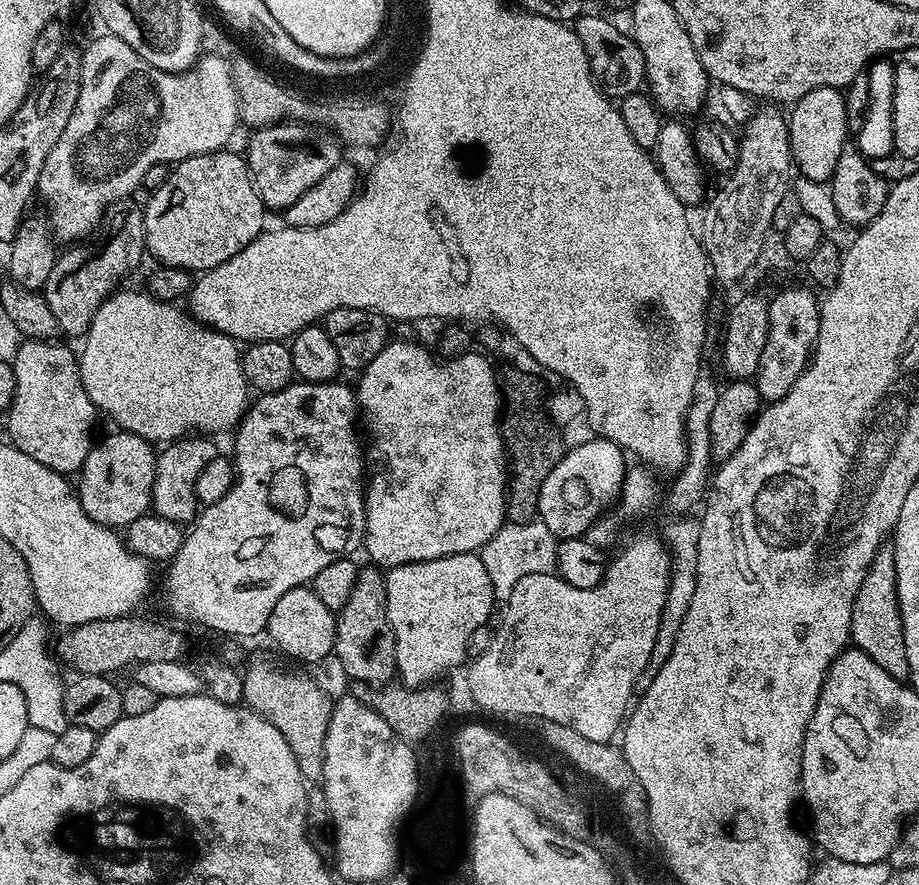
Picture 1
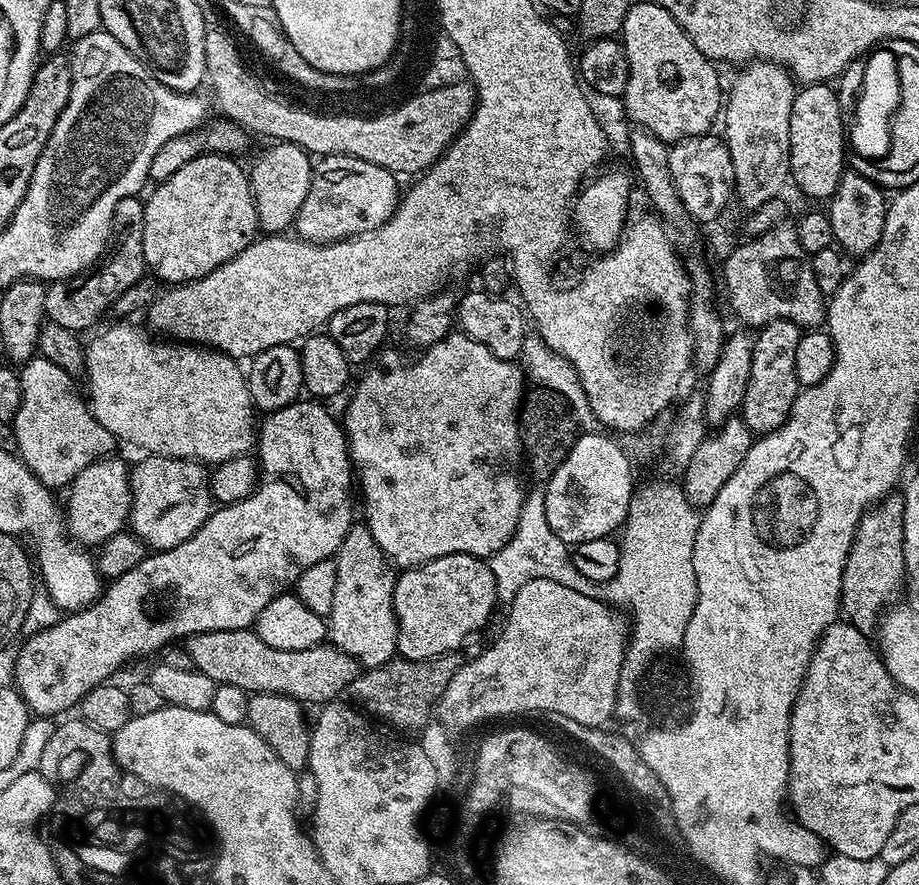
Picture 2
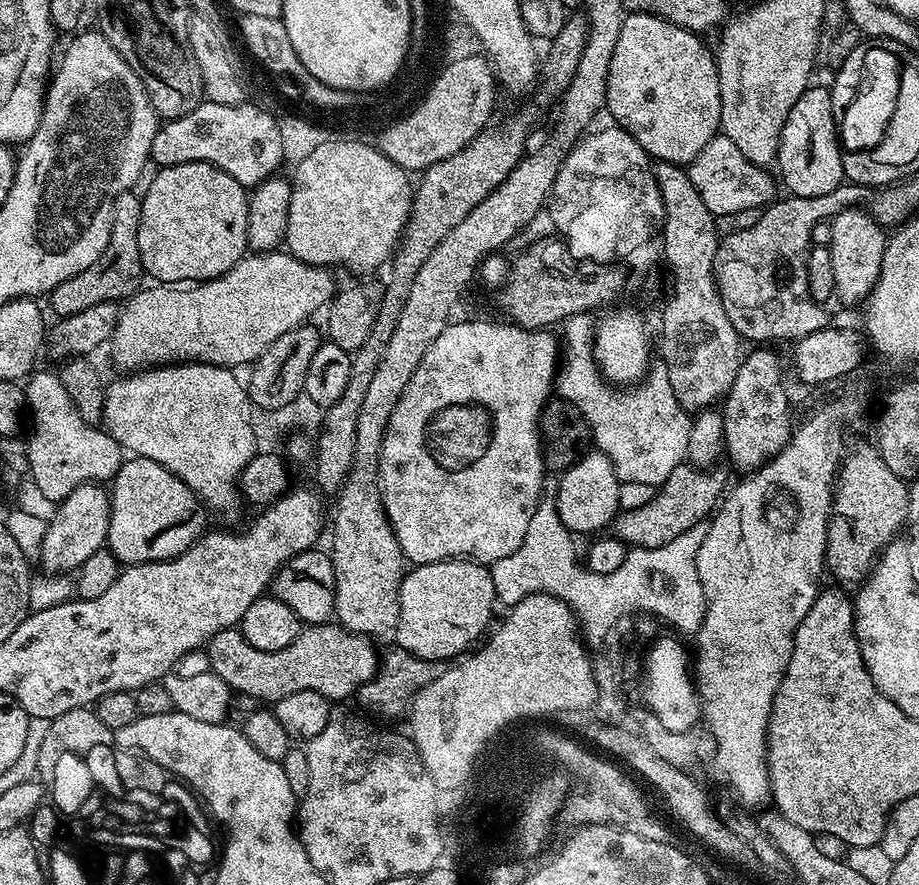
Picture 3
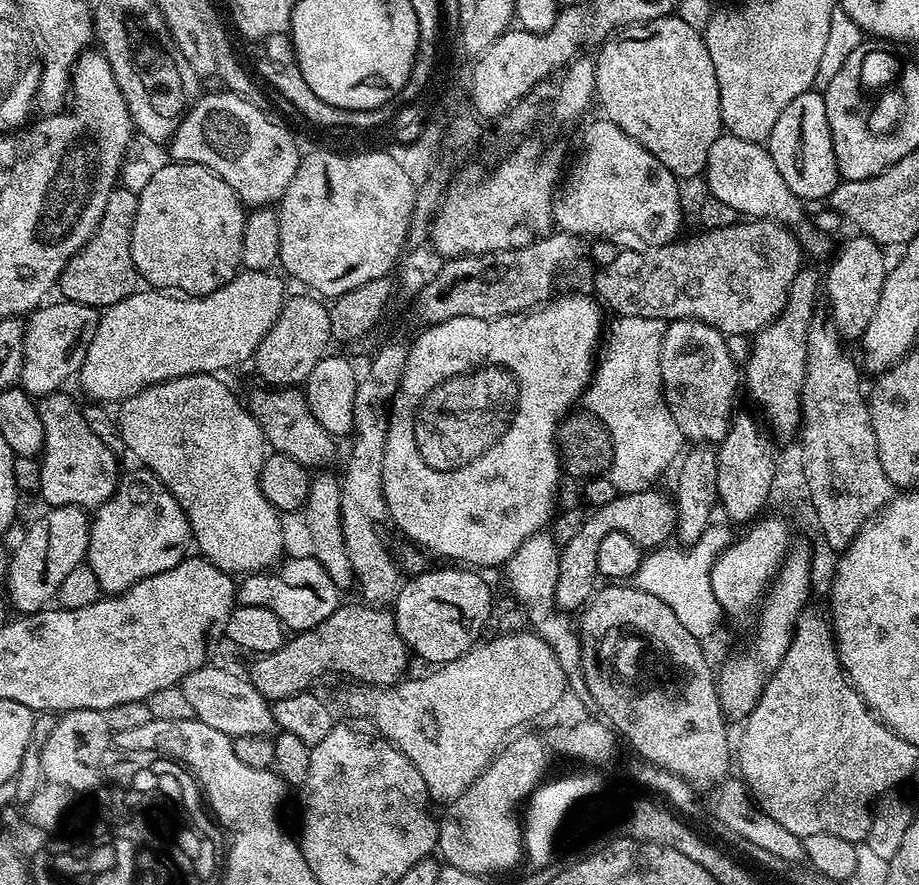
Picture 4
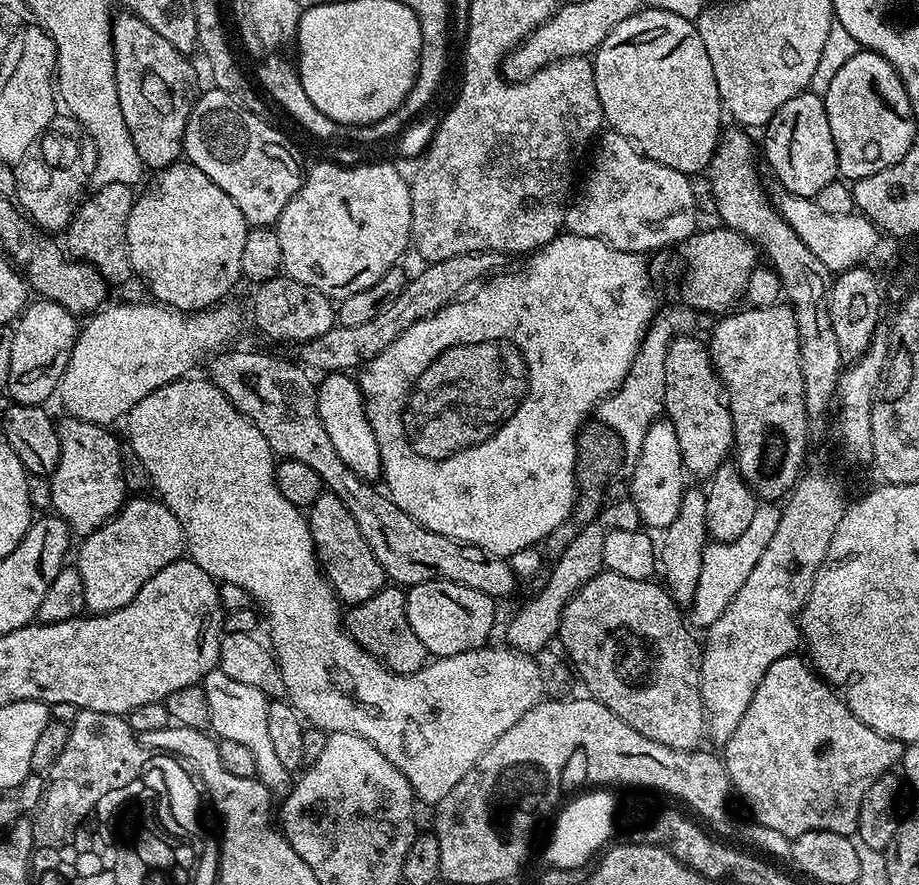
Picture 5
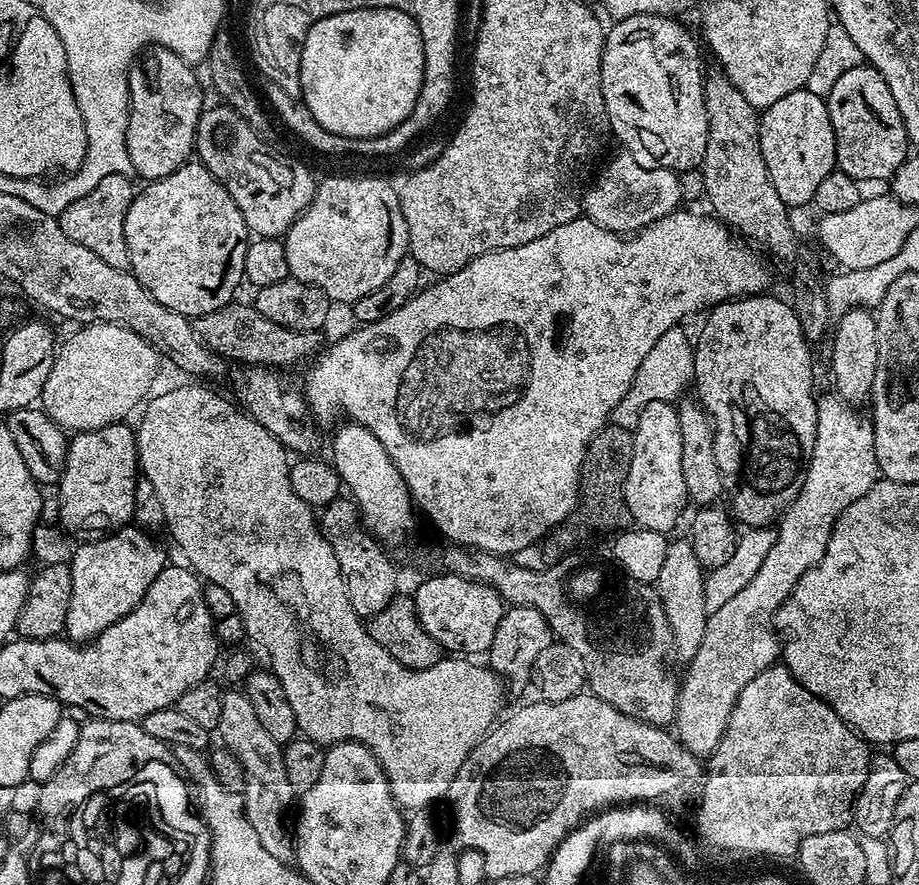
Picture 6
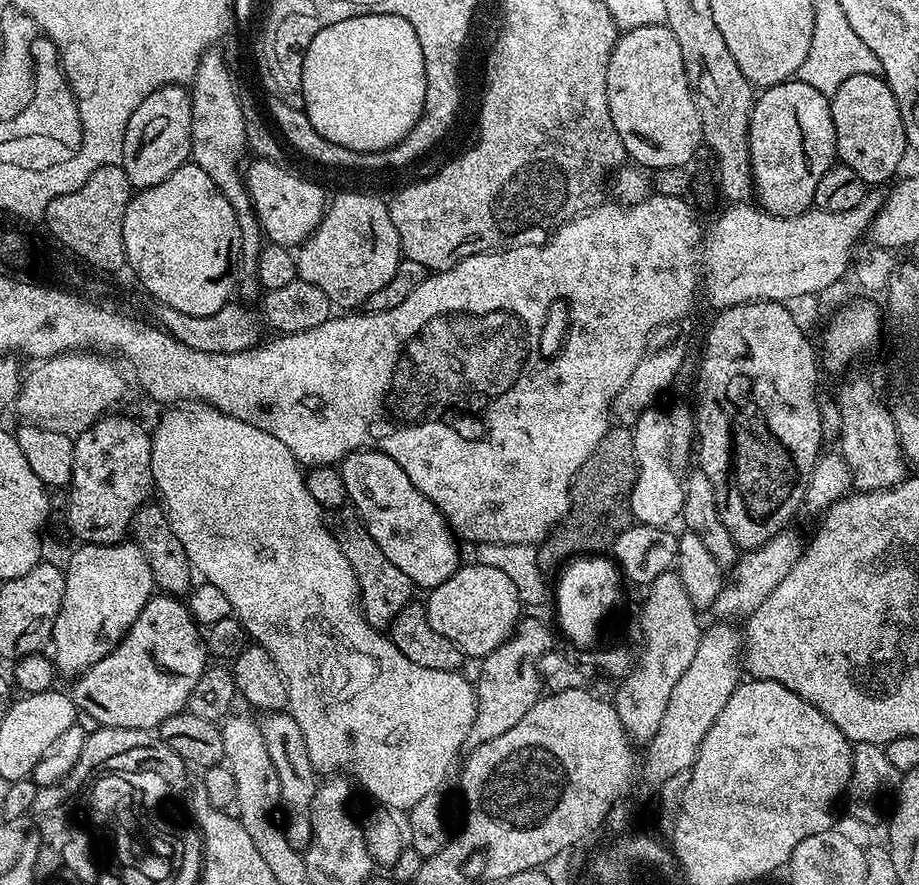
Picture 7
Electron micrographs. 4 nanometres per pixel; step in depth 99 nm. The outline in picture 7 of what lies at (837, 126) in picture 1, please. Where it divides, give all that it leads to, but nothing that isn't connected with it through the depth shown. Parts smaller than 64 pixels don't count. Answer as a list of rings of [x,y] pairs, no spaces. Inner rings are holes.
[[[797,78],[763,89],[752,105],[748,141],[752,186],[759,207],[771,216],[801,216],[809,211],[818,181],[837,159],[829,97]]]

